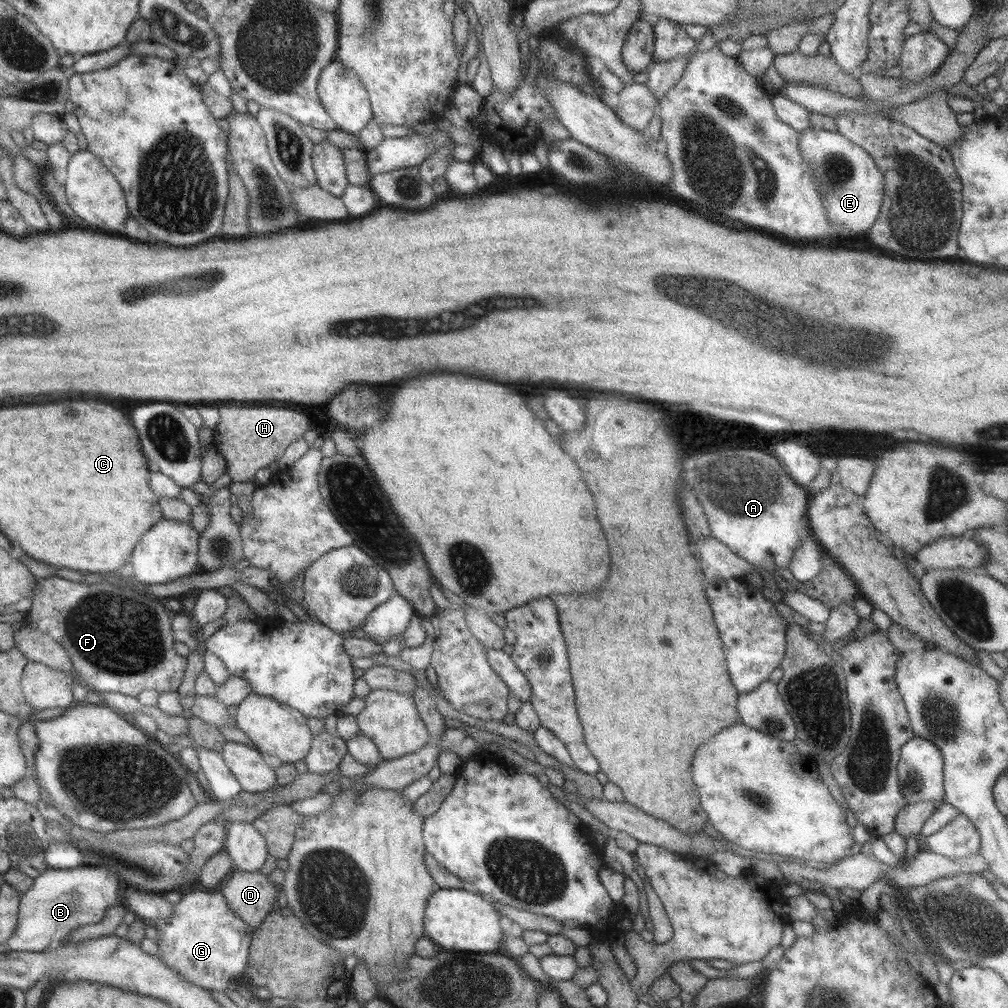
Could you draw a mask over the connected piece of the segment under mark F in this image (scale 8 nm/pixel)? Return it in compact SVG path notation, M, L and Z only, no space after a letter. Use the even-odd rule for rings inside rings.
M53 574L48 578L38 579L32 605L24 613L25 626L46 633L59 642L69 655L73 672L80 684L91 691L96 690L100 694L113 691L134 697L145 689L153 689L159 694L175 691L185 674L187 660L177 655L172 648L175 641L171 632L173 611L167 608L163 600L139 592L129 584L131 583L112 579L86 584Z

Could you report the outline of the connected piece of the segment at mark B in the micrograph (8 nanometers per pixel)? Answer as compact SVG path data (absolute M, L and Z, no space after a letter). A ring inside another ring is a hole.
M81 866L68 869L49 868L41 872L41 875L33 879L30 888L21 894L18 906L17 925L13 929L13 934L2 944L7 946L9 951L29 951L39 952L51 942L67 938L77 926L83 924L95 924L105 916L107 908L118 905L119 878L115 872L103 868L103 866Z

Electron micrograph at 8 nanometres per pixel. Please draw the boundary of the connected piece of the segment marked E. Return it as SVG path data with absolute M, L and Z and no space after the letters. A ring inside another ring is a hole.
M811 126L799 131L797 145L803 161L811 169L829 223L837 225L845 234L851 234L851 238L857 238L853 236L857 232L868 231L877 219L884 197L881 172L869 153L838 132L814 129Z

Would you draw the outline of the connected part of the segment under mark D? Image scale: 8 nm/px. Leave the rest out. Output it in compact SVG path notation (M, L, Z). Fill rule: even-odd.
M234 871L231 878L227 880L227 884L219 889L222 898L226 900L229 910L233 914L237 914L238 918L241 918L247 926L253 929L259 928L263 919L276 907L278 890L278 887L271 884L266 876L260 874L259 871Z

